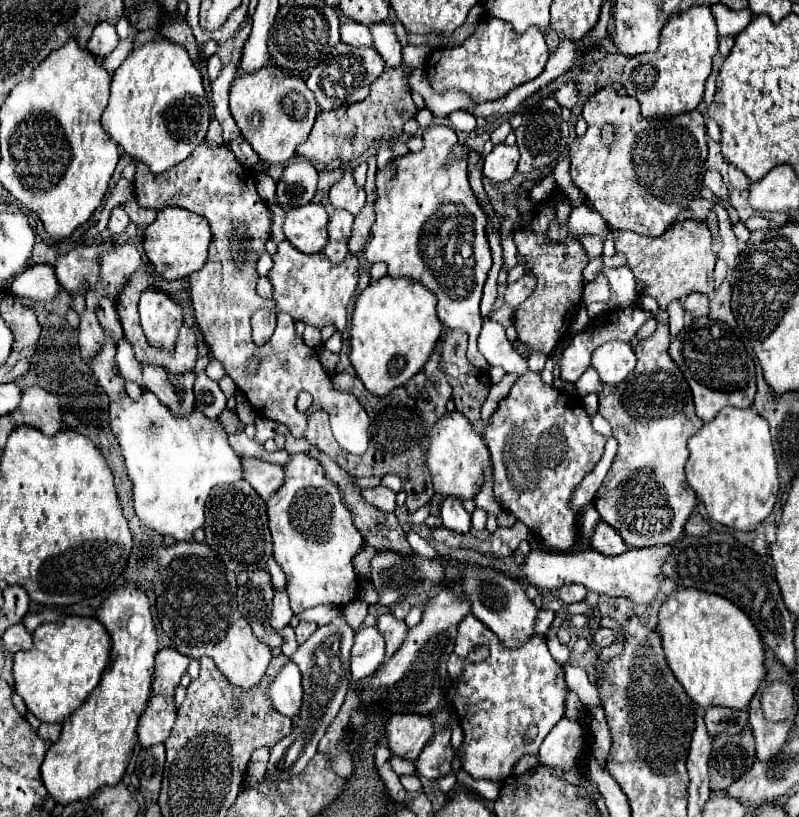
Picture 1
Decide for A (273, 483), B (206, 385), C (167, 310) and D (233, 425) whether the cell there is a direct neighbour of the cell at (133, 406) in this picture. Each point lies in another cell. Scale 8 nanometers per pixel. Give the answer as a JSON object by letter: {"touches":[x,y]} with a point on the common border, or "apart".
{"A":{"touches":[242,468]},"B":{"touches":[205,414]},"C":"apart","D":{"touches":[222,425]}}

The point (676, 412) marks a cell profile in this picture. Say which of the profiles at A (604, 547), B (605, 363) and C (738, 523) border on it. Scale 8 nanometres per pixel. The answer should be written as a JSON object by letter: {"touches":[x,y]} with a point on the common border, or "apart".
{"A":{"touches":[616,530]},"B":{"touches":[628,374]},"C":{"touches":[685,463]}}

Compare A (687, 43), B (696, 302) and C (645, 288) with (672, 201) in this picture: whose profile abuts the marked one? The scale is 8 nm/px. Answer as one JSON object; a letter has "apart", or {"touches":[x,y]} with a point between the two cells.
{"A":{"touches":[657,115]},"B":"apart","C":{"touches":[644,234]}}

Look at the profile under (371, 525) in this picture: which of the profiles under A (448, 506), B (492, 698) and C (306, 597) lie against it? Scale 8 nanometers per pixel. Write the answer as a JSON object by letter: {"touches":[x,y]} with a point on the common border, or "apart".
{"A":"apart","B":"apart","C":{"touches":[343,499]}}

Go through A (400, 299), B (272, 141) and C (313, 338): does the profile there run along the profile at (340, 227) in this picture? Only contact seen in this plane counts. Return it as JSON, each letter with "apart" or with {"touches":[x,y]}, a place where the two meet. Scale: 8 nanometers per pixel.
{"A":"apart","B":"apart","C":"apart"}

